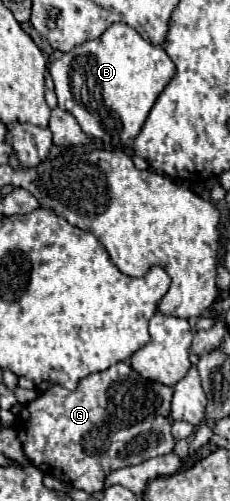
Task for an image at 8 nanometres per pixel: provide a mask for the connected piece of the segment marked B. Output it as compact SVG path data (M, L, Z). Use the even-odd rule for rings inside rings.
M114 23L98 39L76 45L48 67L58 95L58 107L72 113L88 137L118 145L132 141L158 95L170 83L176 67L168 53L124 23Z

